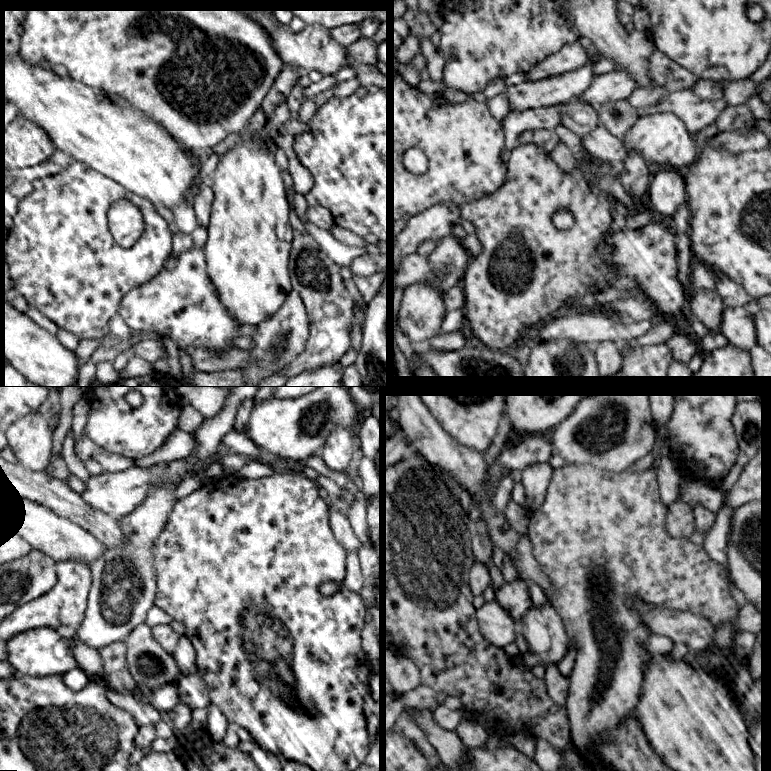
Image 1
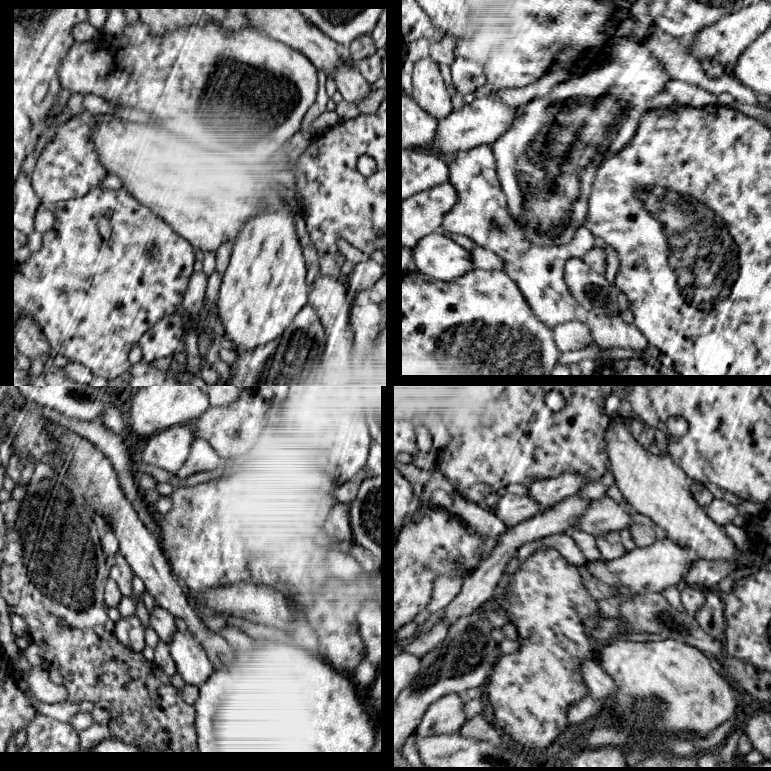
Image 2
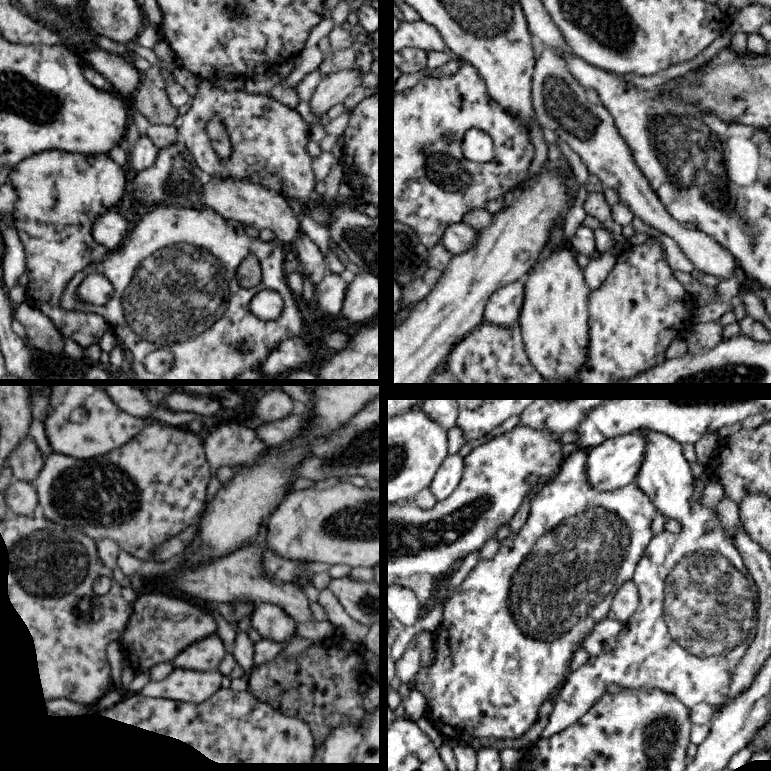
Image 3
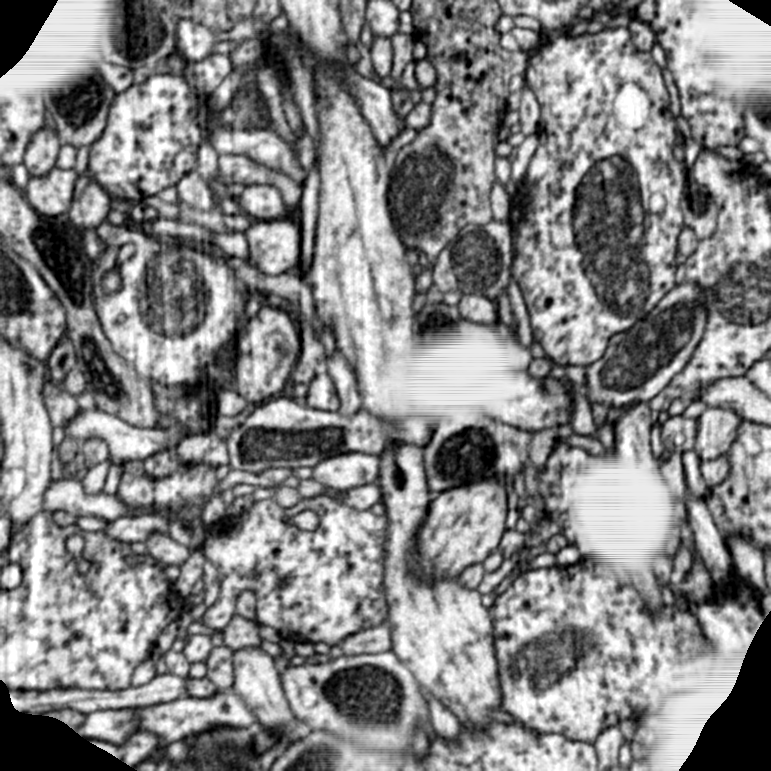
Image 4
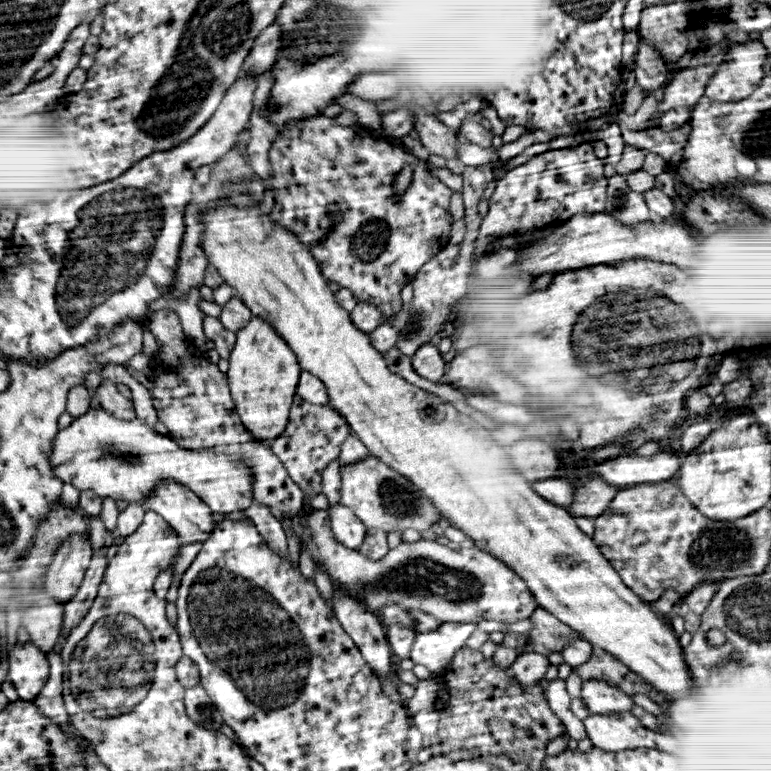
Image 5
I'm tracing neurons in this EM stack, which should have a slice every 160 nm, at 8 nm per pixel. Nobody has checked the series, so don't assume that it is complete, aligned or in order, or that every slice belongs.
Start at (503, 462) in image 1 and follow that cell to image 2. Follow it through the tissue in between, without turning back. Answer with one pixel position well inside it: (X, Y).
(171, 448)

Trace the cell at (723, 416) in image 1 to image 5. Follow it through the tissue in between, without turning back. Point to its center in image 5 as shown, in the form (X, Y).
(730, 475)

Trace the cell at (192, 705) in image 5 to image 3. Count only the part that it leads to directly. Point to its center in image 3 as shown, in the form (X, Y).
(601, 639)

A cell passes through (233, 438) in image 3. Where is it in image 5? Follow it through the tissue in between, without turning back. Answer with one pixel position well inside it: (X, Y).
(592, 498)

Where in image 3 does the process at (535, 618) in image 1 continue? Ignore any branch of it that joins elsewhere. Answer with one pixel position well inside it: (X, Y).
(208, 654)

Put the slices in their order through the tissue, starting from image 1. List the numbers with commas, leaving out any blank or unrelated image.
1, 2, 4, 5, 3

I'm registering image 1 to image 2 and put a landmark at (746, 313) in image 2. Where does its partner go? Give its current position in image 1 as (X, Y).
(308, 679)

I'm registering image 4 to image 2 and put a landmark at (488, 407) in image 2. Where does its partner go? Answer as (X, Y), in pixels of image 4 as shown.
(107, 641)

